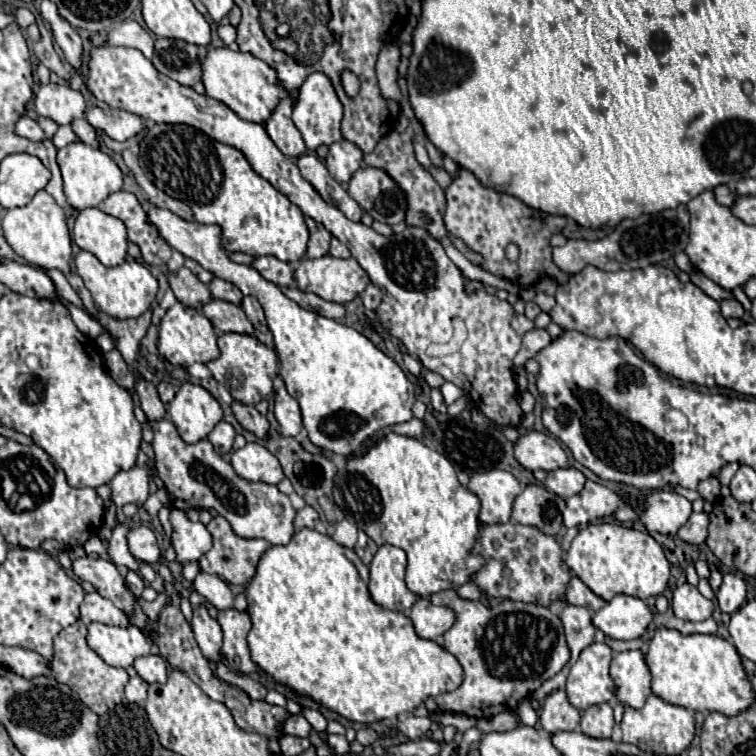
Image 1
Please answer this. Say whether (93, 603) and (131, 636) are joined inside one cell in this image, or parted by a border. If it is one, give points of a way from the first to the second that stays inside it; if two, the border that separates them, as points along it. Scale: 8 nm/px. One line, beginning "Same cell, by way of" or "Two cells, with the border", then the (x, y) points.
Two cells, with the border (87, 626), (90, 626), (93, 622), (98, 622), (105, 623), (106, 625), (115, 625), (118, 627), (126, 628), (129, 627), (131, 624)

